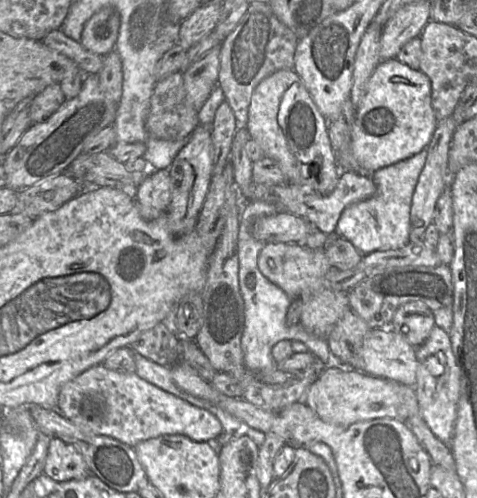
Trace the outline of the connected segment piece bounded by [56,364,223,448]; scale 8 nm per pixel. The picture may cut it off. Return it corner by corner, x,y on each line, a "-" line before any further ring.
99,364
96,366
93,366
83,373
81,373
79,376
75,377
68,383
66,383
62,389
60,390
59,396
58,396
58,403
57,403
57,409
56,409
62,416
64,416
66,419
68,419
70,422
72,422
74,425
76,425
78,428
83,430
84,432
94,434
94,435
102,435
111,437
113,439
116,439
132,448
134,448
138,443
156,438
159,436
164,435
184,435
188,438
190,438
193,441
196,442
215,442
217,438
223,433
223,427
220,423
220,421
210,412
207,410
198,408
152,384
149,382
143,380
140,378
136,373
134,374
124,374
119,373
113,370
107,369
104,364

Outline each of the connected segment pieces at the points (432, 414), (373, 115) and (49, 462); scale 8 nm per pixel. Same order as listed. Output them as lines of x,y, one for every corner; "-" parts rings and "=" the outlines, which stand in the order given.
435,326
427,340
416,348
415,392
420,413
432,433
444,444
449,445
453,437
460,396
460,369
452,350
450,335
=
397,58
381,61
371,75
366,92
356,108
355,121
352,126
352,145
360,165
370,171
408,159
427,148
438,126
431,104
431,81
420,70
414,70
=
51,438
43,474
56,482
64,482
85,479
91,475
91,471
74,446

